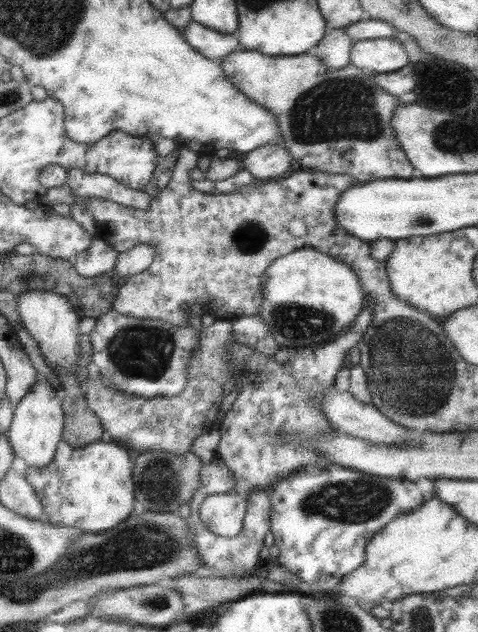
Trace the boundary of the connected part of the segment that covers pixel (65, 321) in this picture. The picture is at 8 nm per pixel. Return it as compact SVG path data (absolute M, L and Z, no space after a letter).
M30 290L17 297L17 304L21 326L26 328L32 339L38 343L46 364L49 367L66 368L77 375L77 361L81 352L78 342L81 318L74 311L75 307L70 300L62 294Z

